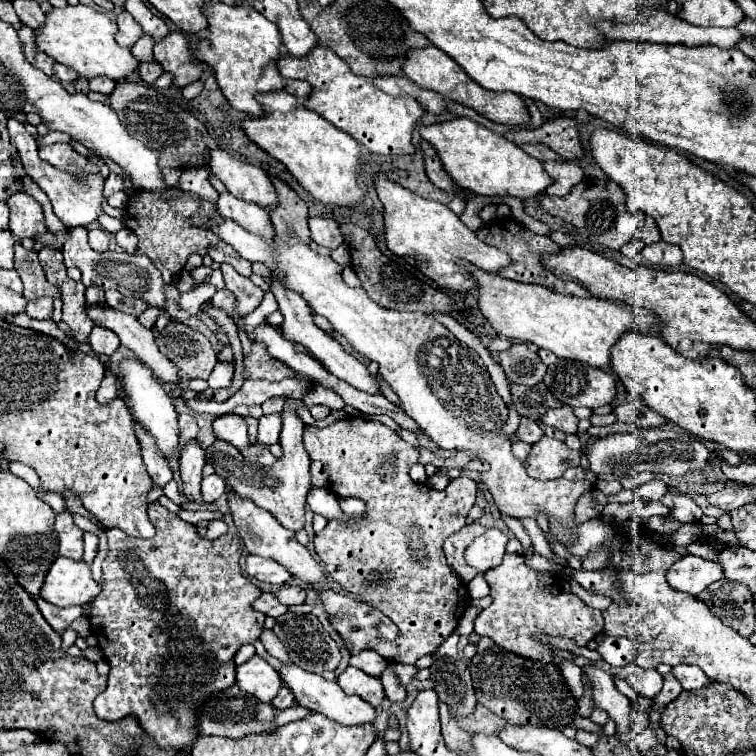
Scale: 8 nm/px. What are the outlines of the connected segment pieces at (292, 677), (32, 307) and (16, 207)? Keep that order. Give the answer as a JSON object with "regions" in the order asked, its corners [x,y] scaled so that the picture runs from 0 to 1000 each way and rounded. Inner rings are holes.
{"regions":[[[[376,880],[370,888],[373,898],[384,906],[392,927],[399,935],[407,935],[418,943],[431,946],[434,951],[442,951],[444,956],[455,959],[455,962],[466,962],[466,959],[481,959],[481,956],[495,956],[497,954],[497,940],[489,930],[484,930],[481,925],[476,925],[474,919],[458,919],[450,906],[444,901],[431,901],[418,890],[407,890],[402,885],[397,885],[394,880]]],[[[53,393],[48,398],[37,398],[34,417],[40,417],[42,422],[66,422],[66,417],[69,417],[69,396],[66,393]]],[[[37,255],[13,258],[8,269],[13,274],[13,308],[21,316],[48,316],[50,311],[63,306],[53,269]]]]}

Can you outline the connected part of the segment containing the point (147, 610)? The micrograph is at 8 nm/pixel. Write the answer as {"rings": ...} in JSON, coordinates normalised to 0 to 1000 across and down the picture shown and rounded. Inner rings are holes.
{"rings":[[[209,663],[198,665],[198,689],[206,697],[206,708],[201,713],[188,713],[188,710],[175,710],[175,708],[164,708],[164,702],[159,700],[143,700],[143,734],[135,745],[135,755],[138,755],[138,774],[135,774],[135,784],[122,795],[122,808],[119,808],[119,827],[122,827],[122,837],[130,843],[130,853],[138,864],[138,872],[146,877],[146,890],[143,890],[143,911],[130,919],[124,925],[124,940],[132,951],[138,954],[156,954],[167,946],[180,946],[183,956],[188,959],[188,964],[214,988],[214,991],[230,991],[230,993],[249,993],[257,983],[257,978],[262,975],[259,962],[262,962],[262,948],[259,948],[259,938],[265,933],[267,925],[272,925],[278,917],[283,914],[294,914],[299,909],[307,909],[307,903],[312,903],[310,898],[310,866],[317,858],[317,853],[323,851],[333,851],[336,845],[344,843],[344,835],[349,832],[349,819],[352,813],[344,813],[341,808],[333,806],[333,795],[344,787],[344,779],[320,758],[317,750],[317,737],[320,737],[320,721],[315,708],[310,705],[296,705],[288,713],[272,713],[265,710],[259,697],[241,689],[233,679],[225,679],[222,673],[217,673]]]}

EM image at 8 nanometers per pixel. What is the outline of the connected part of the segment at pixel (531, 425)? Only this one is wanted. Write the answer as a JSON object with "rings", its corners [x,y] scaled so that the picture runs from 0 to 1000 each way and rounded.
{"rings":[[[690,554],[688,565],[683,570],[683,581],[696,583],[696,586],[709,586],[709,583],[717,581],[717,575],[720,575],[717,565],[709,557],[704,557],[704,554]]]}

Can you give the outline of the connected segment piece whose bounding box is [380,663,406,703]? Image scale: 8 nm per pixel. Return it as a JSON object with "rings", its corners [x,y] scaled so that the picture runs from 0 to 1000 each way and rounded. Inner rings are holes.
{"rings":[[[513,877],[513,885],[508,885],[508,893],[503,893],[508,903],[511,922],[519,930],[532,930],[537,925],[537,909],[529,903],[529,898],[521,893],[521,877]]]}

